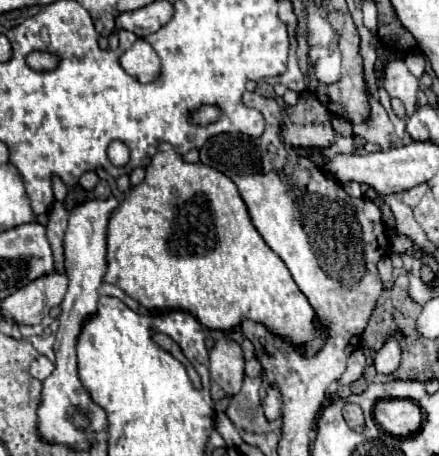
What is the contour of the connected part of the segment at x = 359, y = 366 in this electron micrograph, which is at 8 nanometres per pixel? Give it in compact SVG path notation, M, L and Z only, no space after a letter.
M354 351L354 353L350 355L350 359L348 359L348 369L344 371L344 375L340 377L338 383L340 383L340 385L352 385L352 383L362 375L364 367L366 367L366 359L364 359L362 351Z

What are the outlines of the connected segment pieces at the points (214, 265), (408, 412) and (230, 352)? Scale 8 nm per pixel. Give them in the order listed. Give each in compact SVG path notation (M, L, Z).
M160 145L152 163L146 167L144 183L130 189L130 195L124 199L124 203L118 207L118 211L114 211L114 215L110 217L106 261L108 261L108 271L104 275L104 281L112 283L112 285L118 285L126 295L136 299L146 309L182 309L182 311L192 313L204 327L218 329L218 331L228 331L232 327L238 327L244 319L252 319L252 321L262 323L264 327L272 329L272 333L276 333L278 337L284 337L284 341L288 341L290 345L296 345L304 355L316 355L324 347L324 341L328 341L328 327L318 321L316 311L312 309L312 305L304 297L304 293L300 293L300 289L294 283L294 279L292 279L288 267L284 265L284 261L264 243L260 233L254 229L254 225L250 221L250 215L248 215L248 209L246 209L236 185L226 175L222 175L220 171L216 171L212 167L206 167L202 163L196 163L196 165L184 163L182 157L170 145Z
M388 399L378 401L374 407L374 417L392 435L410 435L422 423L420 407L410 399Z
M220 339L210 351L210 383L212 399L236 395L244 381L242 349L232 339Z

